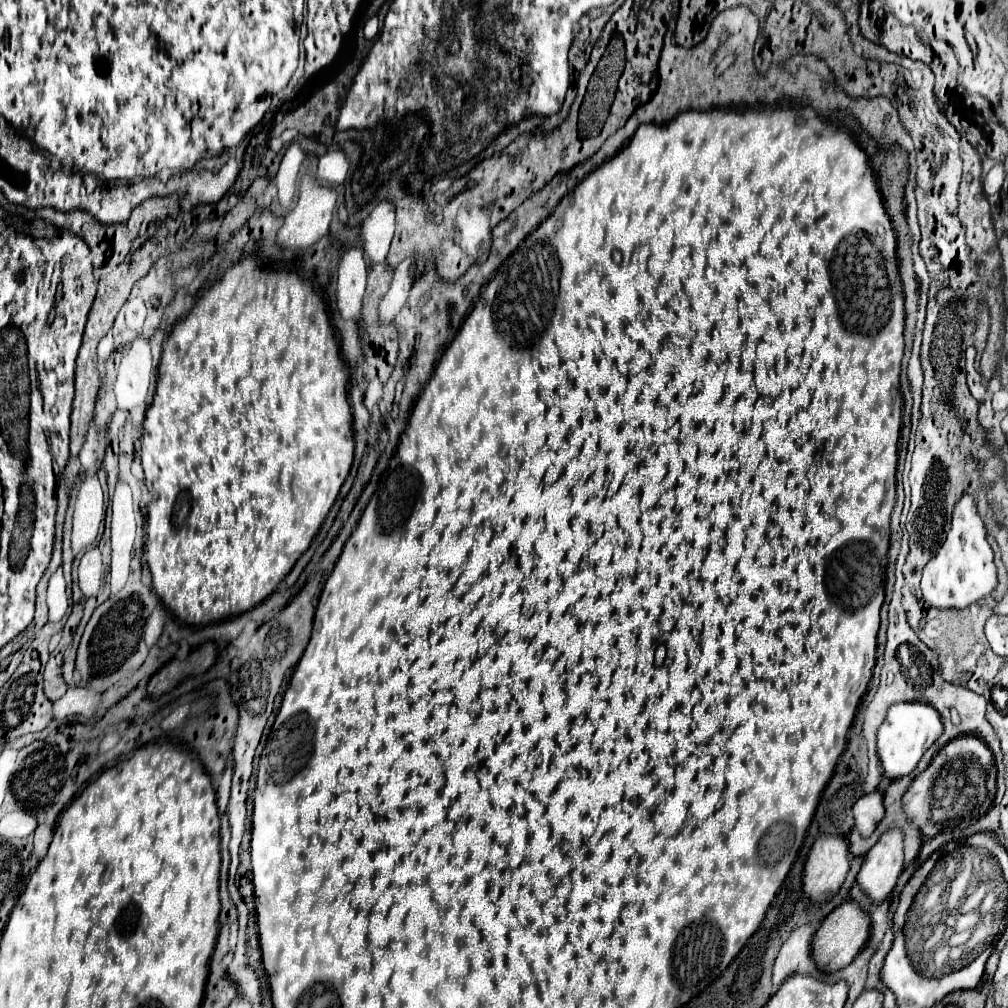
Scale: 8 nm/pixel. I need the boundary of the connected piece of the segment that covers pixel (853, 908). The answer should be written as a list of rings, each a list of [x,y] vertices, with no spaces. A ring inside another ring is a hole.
[[[854,901],[842,903],[822,921],[820,929],[814,935],[812,957],[814,957],[816,967],[824,973],[834,973],[834,971],[844,969],[862,951],[868,937],[870,937],[870,917],[860,909],[858,903]]]

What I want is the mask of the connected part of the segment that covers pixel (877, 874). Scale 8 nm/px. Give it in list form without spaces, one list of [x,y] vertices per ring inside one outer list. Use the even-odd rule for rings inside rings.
[[[890,829],[864,855],[864,863],[856,881],[860,889],[874,903],[882,903],[890,897],[896,885],[896,879],[904,869],[902,839],[904,839],[904,833],[900,829]]]

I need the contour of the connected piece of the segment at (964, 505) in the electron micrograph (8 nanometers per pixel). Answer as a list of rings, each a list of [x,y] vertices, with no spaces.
[[[962,495],[962,499],[956,503],[952,527],[948,531],[946,543],[924,567],[924,575],[922,575],[924,599],[926,603],[938,609],[948,609],[948,607],[958,609],[986,597],[994,587],[996,587],[996,565],[994,565],[992,547],[986,541],[986,529],[976,511],[974,497]]]

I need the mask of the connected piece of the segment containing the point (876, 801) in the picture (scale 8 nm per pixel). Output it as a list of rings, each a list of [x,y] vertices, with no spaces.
[[[878,791],[864,795],[858,799],[852,807],[854,815],[854,825],[860,831],[862,837],[870,837],[878,823],[884,819],[884,805],[882,805],[882,795]]]

